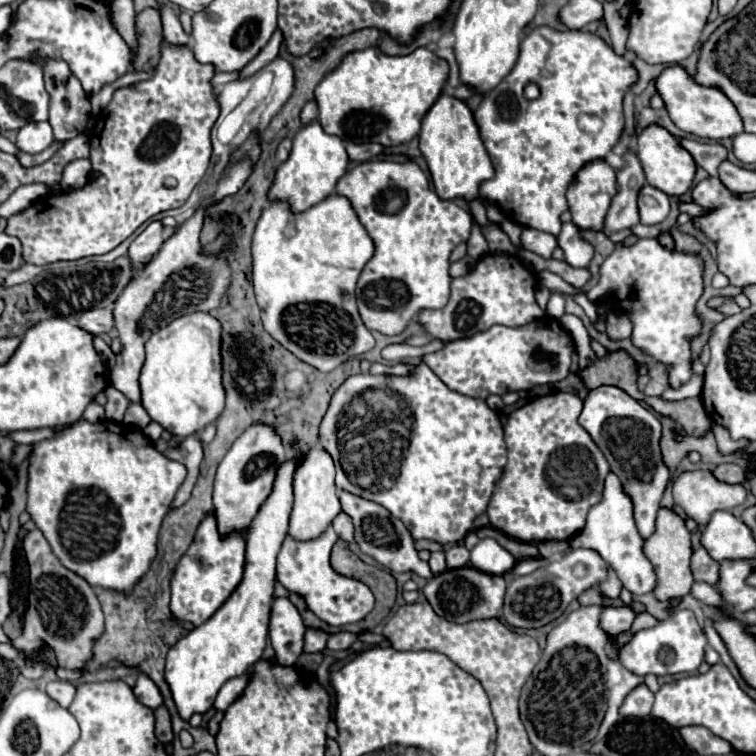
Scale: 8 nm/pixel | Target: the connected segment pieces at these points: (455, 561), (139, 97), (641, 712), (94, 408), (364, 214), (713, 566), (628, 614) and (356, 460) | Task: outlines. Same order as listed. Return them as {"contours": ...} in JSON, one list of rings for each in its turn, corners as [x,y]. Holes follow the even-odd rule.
{"contours":[[[[456,544],[456,546],[446,548],[444,554],[446,554],[446,566],[448,568],[462,568],[470,560],[470,552],[462,544]]],[[[162,44],[162,60],[156,66],[154,76],[116,90],[96,124],[98,146],[90,146],[90,160],[92,166],[100,166],[100,174],[80,190],[46,194],[40,202],[8,218],[6,234],[16,236],[22,242],[22,260],[28,264],[50,264],[106,254],[154,214],[182,206],[210,164],[210,128],[220,112],[210,86],[214,72],[214,66],[200,64],[190,48]],[[168,178],[174,178],[176,184],[166,186]]],[[[640,684],[626,696],[626,700],[624,700],[622,708],[620,708],[621,719],[646,717],[650,715],[652,704],[654,704],[654,694],[644,684]]],[[[90,402],[90,406],[82,414],[82,420],[86,420],[86,422],[104,422],[106,420],[106,412],[104,412],[104,408],[100,404]]],[[[412,160],[362,162],[338,180],[336,194],[350,200],[356,216],[360,218],[362,226],[368,230],[376,246],[374,256],[364,266],[356,284],[358,310],[366,328],[370,332],[394,336],[404,332],[420,310],[444,308],[450,298],[450,282],[452,282],[452,276],[448,272],[450,254],[460,242],[468,240],[472,230],[472,216],[456,202],[442,202],[442,198],[438,198],[438,194],[430,190],[428,178],[422,172],[422,168]]],[[[704,548],[694,550],[690,566],[692,566],[692,574],[696,580],[702,580],[706,584],[718,582],[718,562],[714,562]]],[[[620,606],[620,608],[604,608],[600,614],[600,626],[608,636],[618,636],[622,632],[628,632],[630,626],[634,624],[636,612],[630,606]]],[[[424,362],[408,376],[358,374],[346,378],[334,392],[318,432],[318,444],[334,458],[338,488],[382,504],[406,524],[414,540],[426,538],[442,546],[464,540],[474,520],[484,514],[508,454],[498,414],[484,400],[450,390]]]]}

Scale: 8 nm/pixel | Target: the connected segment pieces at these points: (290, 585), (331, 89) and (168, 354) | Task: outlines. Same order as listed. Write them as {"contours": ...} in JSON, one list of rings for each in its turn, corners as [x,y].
{"contours":[[[[330,526],[320,538],[308,540],[308,542],[298,542],[286,536],[284,546],[278,554],[278,582],[288,590],[300,594],[308,608],[324,622],[330,626],[344,626],[362,620],[372,608],[374,608],[374,594],[372,590],[354,578],[346,578],[338,572],[332,570],[330,566],[330,548],[336,544],[338,536],[334,528]]],[[[376,46],[348,54],[338,68],[316,86],[318,122],[346,142],[378,142],[386,148],[408,144],[420,130],[426,110],[440,96],[448,78],[448,64],[428,48],[408,56],[386,56]]],[[[206,312],[186,314],[176,318],[166,328],[160,328],[146,342],[146,360],[140,372],[140,390],[142,406],[152,418],[174,438],[186,438],[200,432],[224,410],[224,388],[222,388],[222,364],[220,364],[220,322]]]]}

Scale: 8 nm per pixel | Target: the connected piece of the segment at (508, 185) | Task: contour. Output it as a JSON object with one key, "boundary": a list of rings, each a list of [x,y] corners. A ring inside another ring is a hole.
{"boundary":[[[542,26],[524,36],[514,68],[484,96],[474,112],[496,170],[494,178],[480,184],[482,200],[498,206],[508,220],[520,226],[558,236],[560,214],[568,210],[568,184],[584,164],[604,158],[618,142],[624,130],[622,98],[634,80],[632,62],[616,56],[594,34],[580,30],[556,32]],[[528,84],[538,84],[538,98],[528,100],[524,96]],[[580,114],[602,118],[602,130],[596,134],[582,132],[578,128]]]}

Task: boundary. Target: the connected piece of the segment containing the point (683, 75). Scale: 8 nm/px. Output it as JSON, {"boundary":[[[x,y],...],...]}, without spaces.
{"boundary":[[[678,64],[668,66],[662,70],[662,74],[656,78],[656,90],[660,94],[660,98],[664,100],[664,106],[672,118],[672,122],[684,130],[690,132],[698,138],[728,138],[728,136],[736,136],[740,134],[742,128],[742,120],[738,110],[734,108],[734,104],[726,98],[726,94],[722,94],[722,90],[718,88],[704,88],[698,82],[694,82],[694,78]]]}

